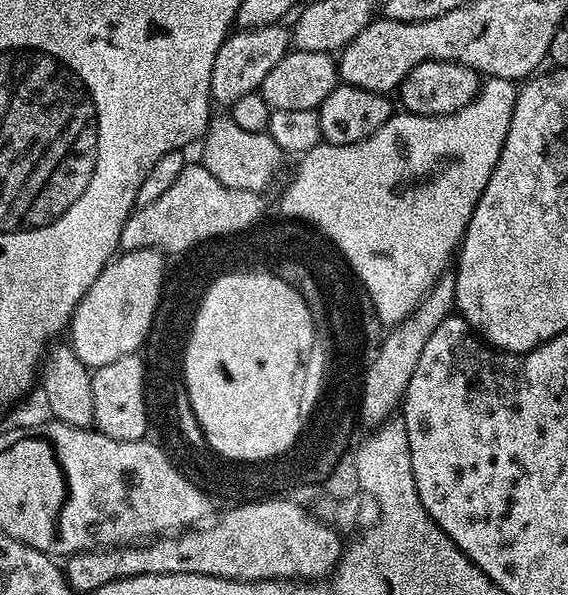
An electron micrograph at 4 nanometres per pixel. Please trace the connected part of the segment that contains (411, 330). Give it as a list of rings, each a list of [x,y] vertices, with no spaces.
[[[444,273],[429,289],[427,296],[417,305],[417,309],[413,309],[409,315],[384,334],[370,366],[366,394],[357,400],[358,418],[362,422],[364,419],[369,425],[368,428],[374,429],[380,423],[387,422],[392,413],[400,410],[403,395],[417,369],[417,361],[425,349],[425,341],[429,341],[433,329],[437,329],[437,325],[441,325],[441,321],[445,321],[447,316],[452,314],[454,306],[455,276]]]

